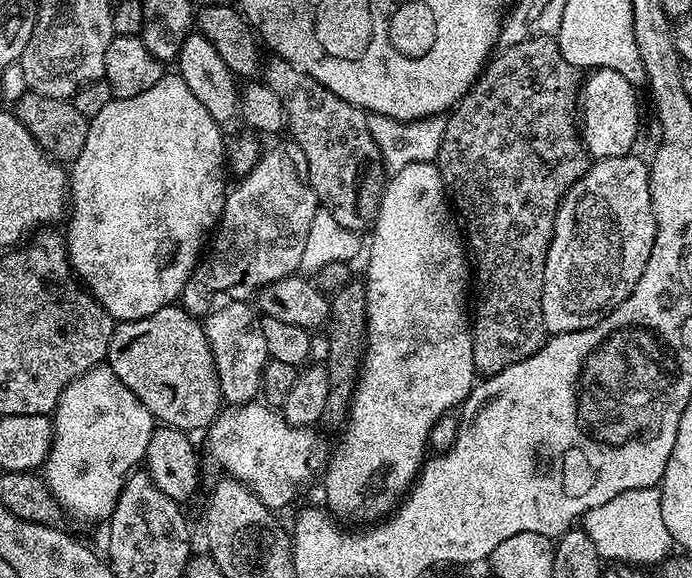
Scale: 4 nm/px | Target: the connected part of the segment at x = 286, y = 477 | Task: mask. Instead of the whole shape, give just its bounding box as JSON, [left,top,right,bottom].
[207,402,320,510]

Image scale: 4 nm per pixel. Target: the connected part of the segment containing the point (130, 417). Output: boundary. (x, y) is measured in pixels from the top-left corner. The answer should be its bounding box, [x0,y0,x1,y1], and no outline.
[42,366,157,520]

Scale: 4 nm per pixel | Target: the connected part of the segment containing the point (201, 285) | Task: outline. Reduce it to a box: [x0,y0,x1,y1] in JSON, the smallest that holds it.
[179,138,318,318]

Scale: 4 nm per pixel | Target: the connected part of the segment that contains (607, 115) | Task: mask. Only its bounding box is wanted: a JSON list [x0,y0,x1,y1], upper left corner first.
[578,68,640,161]

